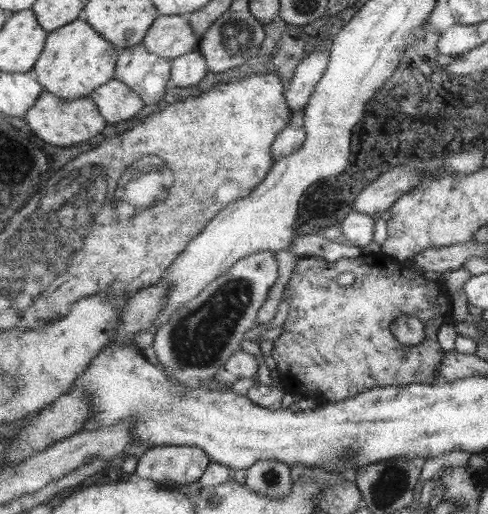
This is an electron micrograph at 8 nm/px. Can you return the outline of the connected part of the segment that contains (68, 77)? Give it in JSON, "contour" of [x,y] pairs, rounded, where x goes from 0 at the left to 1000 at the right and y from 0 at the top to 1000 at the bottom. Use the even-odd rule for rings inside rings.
{"contour":[[[164,35],[105,62],[72,144],[96,175],[123,189],[143,195],[174,191],[240,150],[250,101],[191,47]]]}

